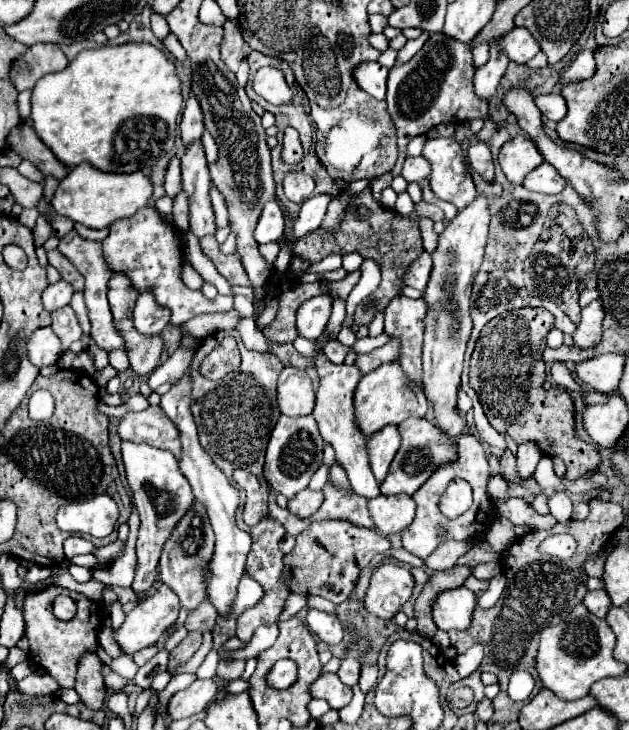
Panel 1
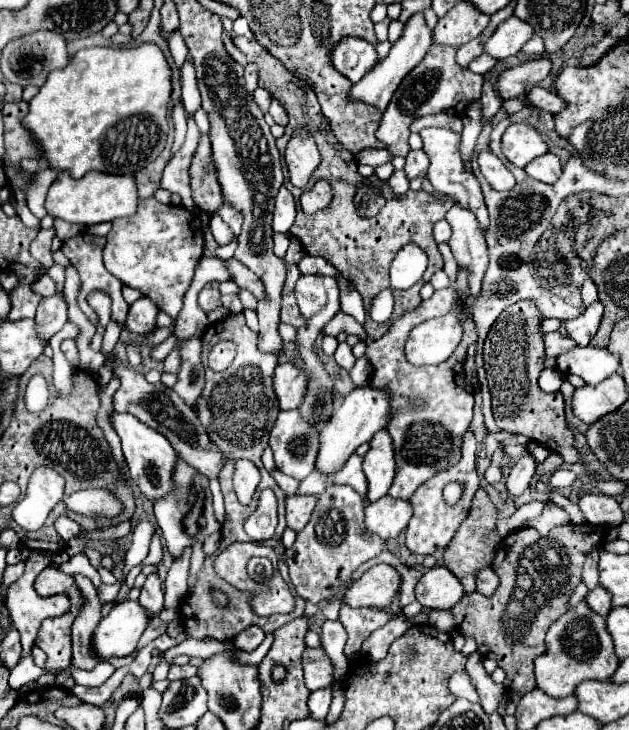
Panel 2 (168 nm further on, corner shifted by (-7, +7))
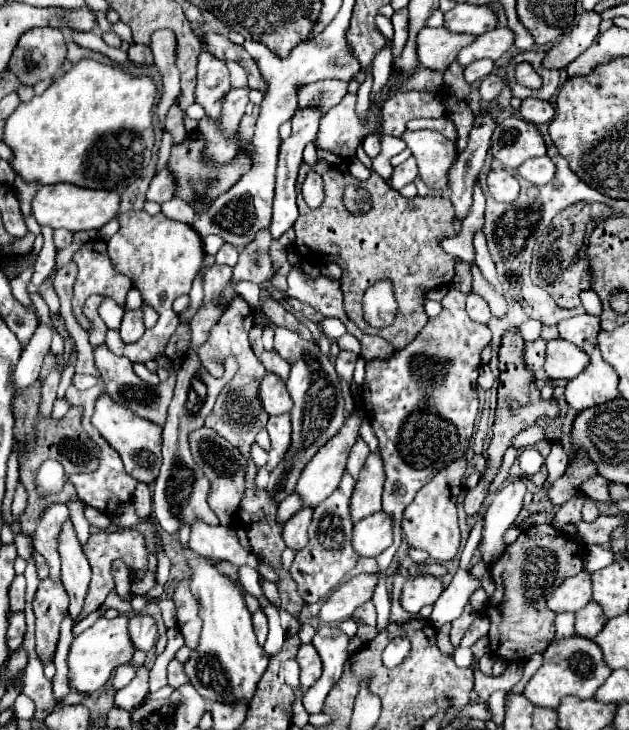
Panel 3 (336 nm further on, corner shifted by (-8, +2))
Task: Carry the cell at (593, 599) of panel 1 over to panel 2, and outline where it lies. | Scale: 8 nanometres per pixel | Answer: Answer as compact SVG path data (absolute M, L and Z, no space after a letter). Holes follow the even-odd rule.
M597 585L593 591L589 591L587 595L587 605L597 611L599 615L607 617L607 613L611 611L611 593L607 593L607 589L603 589L601 585Z

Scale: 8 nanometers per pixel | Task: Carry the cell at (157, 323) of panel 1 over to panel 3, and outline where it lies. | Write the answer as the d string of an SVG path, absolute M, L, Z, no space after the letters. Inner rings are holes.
M126 310L120 326L120 338L124 342L136 342L144 334L144 322L142 322L142 312L140 310Z

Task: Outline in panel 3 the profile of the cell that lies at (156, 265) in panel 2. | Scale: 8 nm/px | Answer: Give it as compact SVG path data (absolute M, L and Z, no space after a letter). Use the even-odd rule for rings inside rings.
M144 210L126 212L118 216L118 222L120 222L120 230L108 240L108 254L112 258L112 264L118 272L134 280L134 286L142 292L144 302L150 304L160 314L160 318L156 326L146 330L144 336L134 344L124 344L118 330L108 330L106 346L114 354L126 356L132 362L144 362L144 360L152 360L158 352L166 348L170 336L180 324L178 314L172 310L172 302L178 296L190 292L194 276L202 266L204 250L196 230L192 230L188 224L166 218L162 212L156 216L150 216Z

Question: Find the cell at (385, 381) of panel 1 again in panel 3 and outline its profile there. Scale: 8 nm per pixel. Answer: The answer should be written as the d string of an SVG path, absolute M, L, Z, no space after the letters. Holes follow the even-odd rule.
M354 412L354 414L346 420L346 424L340 428L340 432L338 432L334 438L330 438L330 440L318 450L318 454L306 464L306 468L304 468L302 474L300 474L298 486L296 486L296 490L294 490L294 492L300 496L304 508L314 508L314 506L318 506L318 502L322 502L324 498L328 498L328 496L336 490L336 486L340 484L342 472L344 472L344 468L346 468L348 452L350 452L352 444L356 442L358 434L360 434L358 428L360 428L360 414Z

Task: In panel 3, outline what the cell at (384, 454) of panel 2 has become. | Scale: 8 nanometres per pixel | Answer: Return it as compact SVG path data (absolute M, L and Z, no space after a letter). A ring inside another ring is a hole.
M370 454L358 474L354 492L352 492L352 502L350 502L350 514L352 522L358 522L378 510L380 498L382 498L382 488L384 488L384 464L380 454Z

